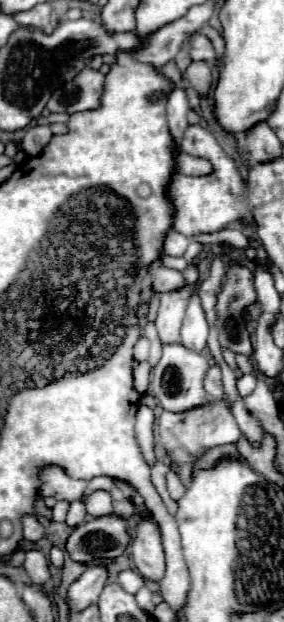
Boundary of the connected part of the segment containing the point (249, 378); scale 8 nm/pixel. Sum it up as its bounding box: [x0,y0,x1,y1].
[237,374,257,398]

